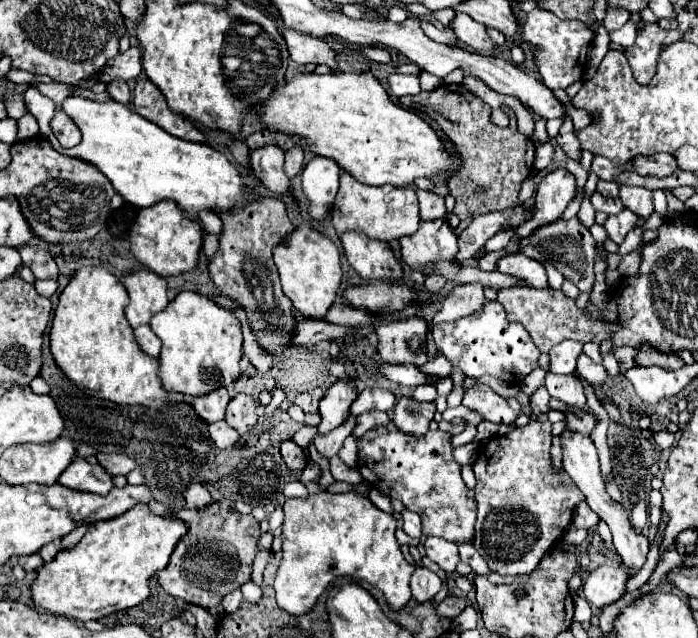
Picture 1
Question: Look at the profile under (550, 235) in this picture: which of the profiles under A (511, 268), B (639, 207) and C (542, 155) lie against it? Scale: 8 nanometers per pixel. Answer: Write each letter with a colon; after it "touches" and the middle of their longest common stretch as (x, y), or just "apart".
A: touches (530, 257)
B: apart
C: apart

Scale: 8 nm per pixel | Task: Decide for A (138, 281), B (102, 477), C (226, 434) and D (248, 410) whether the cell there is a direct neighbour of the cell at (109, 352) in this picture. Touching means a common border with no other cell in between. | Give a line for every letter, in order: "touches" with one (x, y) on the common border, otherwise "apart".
A: touches (126, 305)
B: apart
C: touches (216, 421)
D: touches (225, 408)

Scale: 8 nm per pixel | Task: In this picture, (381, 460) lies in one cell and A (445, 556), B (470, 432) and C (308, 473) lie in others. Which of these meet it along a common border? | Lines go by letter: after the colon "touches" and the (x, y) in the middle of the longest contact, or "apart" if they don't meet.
A: touches (444, 538)
B: touches (451, 443)
C: apart

